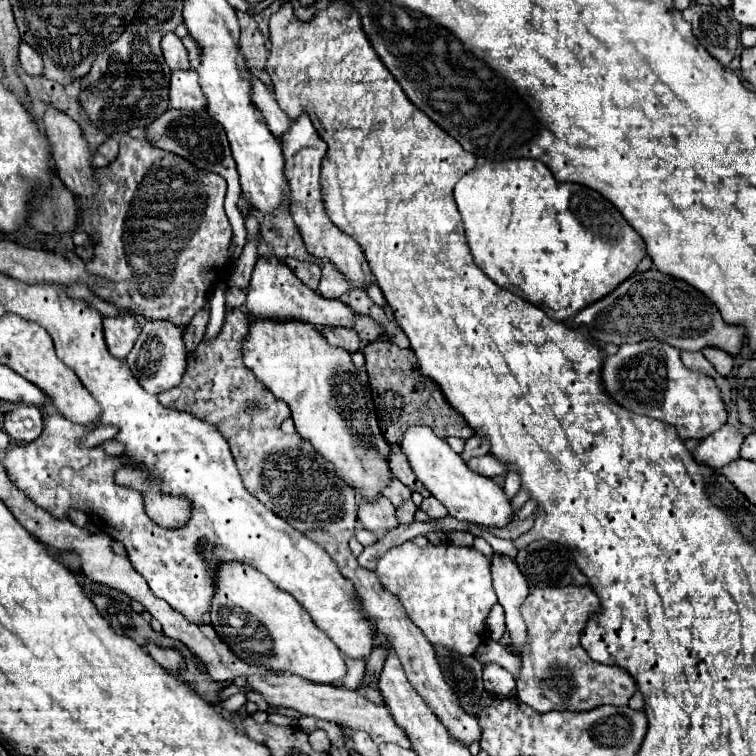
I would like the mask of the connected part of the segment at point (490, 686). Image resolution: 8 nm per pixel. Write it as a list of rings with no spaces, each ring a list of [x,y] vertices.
[[[497,664],[483,666],[483,680],[485,690],[495,698],[511,698],[515,696],[515,680],[513,676]]]

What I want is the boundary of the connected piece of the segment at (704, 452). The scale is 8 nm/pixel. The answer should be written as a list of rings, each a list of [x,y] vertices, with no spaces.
[[[725,424],[711,436],[703,438],[693,454],[695,454],[695,458],[699,458],[699,462],[703,462],[711,468],[723,468],[723,466],[739,460],[739,448],[741,448],[743,440],[745,440],[745,436],[737,428]]]

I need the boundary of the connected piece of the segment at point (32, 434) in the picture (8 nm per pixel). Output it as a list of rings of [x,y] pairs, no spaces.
[[[17,406],[5,414],[5,432],[17,442],[33,442],[41,428],[41,412],[35,406]]]

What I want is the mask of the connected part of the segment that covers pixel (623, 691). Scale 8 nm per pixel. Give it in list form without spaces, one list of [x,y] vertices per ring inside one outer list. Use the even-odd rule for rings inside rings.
[[[563,586],[563,588],[535,588],[525,604],[521,606],[523,618],[527,622],[527,636],[529,648],[527,654],[521,656],[521,678],[517,680],[517,698],[529,704],[537,712],[551,712],[551,710],[571,710],[571,712],[587,712],[599,708],[603,704],[625,706],[633,696],[635,680],[617,666],[605,666],[587,656],[587,650],[579,644],[581,630],[589,620],[591,612],[599,608],[599,598],[593,594],[589,586]],[[559,680],[565,680],[561,688]]]

